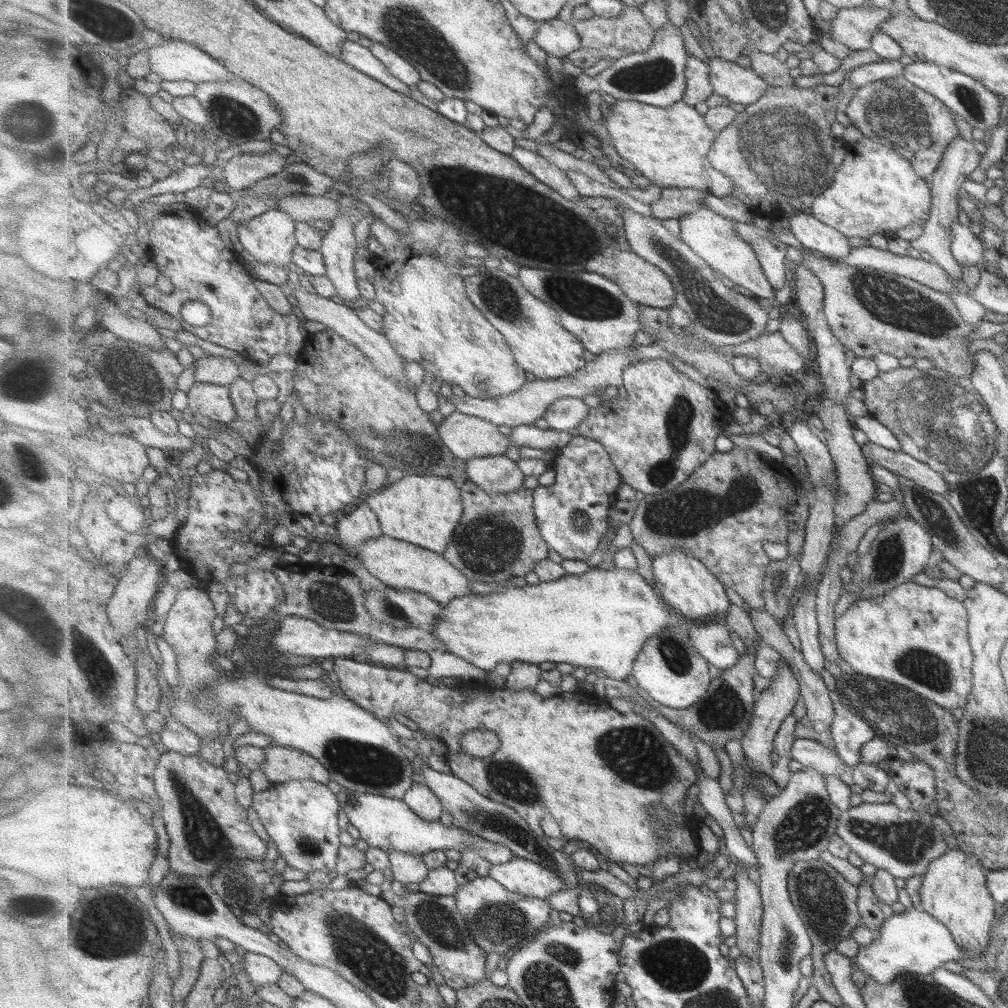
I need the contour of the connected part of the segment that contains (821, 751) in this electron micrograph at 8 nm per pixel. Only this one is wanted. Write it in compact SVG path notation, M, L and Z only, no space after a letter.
M797 738L791 747L791 758L803 765L805 768L815 769L823 776L843 773L850 774L851 767L847 766L836 750L831 750L815 740L807 738Z

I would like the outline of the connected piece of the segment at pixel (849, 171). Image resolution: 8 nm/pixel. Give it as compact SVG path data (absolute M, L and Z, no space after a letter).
M863 136L856 142L845 143L846 156L843 162L838 165L833 184L821 196L814 199L813 206L808 210L811 215L817 217L825 224L838 229L849 238L871 238L877 233L886 237L894 237L897 230L907 228L918 220L924 223L930 217L932 207L932 194L928 179L919 176L915 172L914 164L900 155L895 149L880 143L878 138Z

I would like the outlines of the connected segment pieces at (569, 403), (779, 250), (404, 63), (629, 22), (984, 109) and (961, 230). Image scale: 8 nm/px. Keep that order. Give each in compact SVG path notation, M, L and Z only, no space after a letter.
M563 398L555 402L555 405L547 411L543 419L553 430L571 431L587 420L588 411L591 411L591 408L588 408L583 400Z
M735 223L734 229L757 253L767 280L777 291L787 282L787 244L770 230L762 230L753 223Z
M374 42L370 49L387 66L391 75L402 80L403 84L411 86L411 84L419 84L421 82L422 75L419 73L419 70L406 57L395 52L393 48Z
M625 5L618 17L607 18L595 15L587 20L573 21L573 24L580 34L583 47L598 50L606 58L614 61L631 53L642 53L649 50L657 35L656 28L650 23L642 9L629 5Z
M912 61L911 64L905 66L903 77L919 88L939 97L939 100L942 100L953 112L959 114L971 128L990 132L998 126L1000 118L999 107L1001 104L997 102L996 94L962 73L940 65L926 64L923 61Z
M958 217L951 225L951 238L953 258L959 265L965 268L982 266L983 244L978 235L969 230L963 217Z

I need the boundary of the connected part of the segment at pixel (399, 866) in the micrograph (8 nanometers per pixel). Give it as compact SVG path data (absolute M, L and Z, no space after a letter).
M392 850L389 853L393 880L403 885L419 885L429 875L430 868L422 856Z

